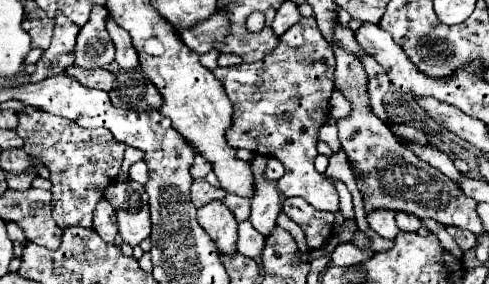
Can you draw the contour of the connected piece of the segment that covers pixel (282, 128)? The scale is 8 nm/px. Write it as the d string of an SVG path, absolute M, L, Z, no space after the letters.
M301 18L295 26L291 26L281 38L277 48L267 54L263 60L253 64L239 64L231 68L215 68L213 74L221 80L229 100L233 102L233 126L227 130L227 142L233 148L247 148L261 156L273 156L285 166L283 178L277 182L277 188L285 198L299 196L307 200L315 210L337 212L339 210L339 196L333 186L323 174L319 174L313 166L317 158L317 142L319 142L319 128L327 124L329 118L329 98L335 88L335 54L331 44L325 40L321 30L317 28L315 18Z

